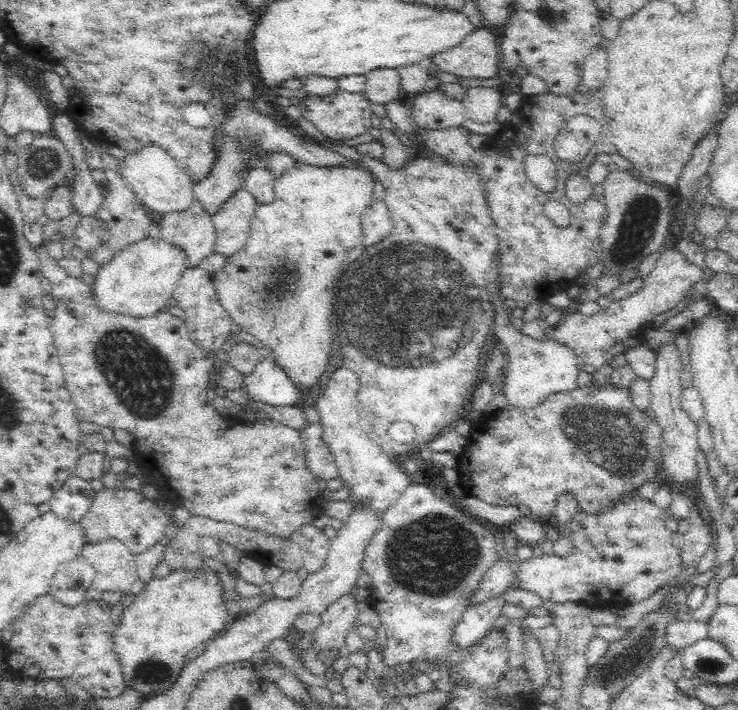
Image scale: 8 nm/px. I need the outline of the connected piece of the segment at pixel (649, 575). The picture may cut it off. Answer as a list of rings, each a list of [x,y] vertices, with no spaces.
[[[638,490],[621,496],[615,505],[604,509],[599,515],[596,513],[588,515],[579,510],[572,520],[560,529],[561,537],[569,539],[574,545],[569,556],[560,557],[555,553],[543,553],[539,557],[522,561],[516,569],[515,587],[535,592],[544,601],[552,600],[557,603],[576,601],[592,609],[640,603],[682,572],[681,550],[672,542],[665,519],[666,510],[656,505],[653,500],[639,496]]]

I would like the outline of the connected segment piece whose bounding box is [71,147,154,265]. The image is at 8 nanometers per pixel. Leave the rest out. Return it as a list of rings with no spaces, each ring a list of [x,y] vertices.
[[[100,147],[97,150],[100,150],[100,156],[103,160],[102,170],[106,186],[104,202],[100,205],[94,217],[81,216],[80,224],[71,239],[75,246],[86,252],[86,258],[92,258],[101,265],[108,262],[125,246],[148,237],[148,230],[150,230],[154,221],[150,217],[150,211],[147,210],[146,205],[140,203],[129,186],[124,183],[124,177],[118,171],[118,168],[120,168],[118,161],[112,155],[106,153],[106,150],[102,150]]]

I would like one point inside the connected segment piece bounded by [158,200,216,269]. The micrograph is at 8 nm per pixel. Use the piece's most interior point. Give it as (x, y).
(193, 231)

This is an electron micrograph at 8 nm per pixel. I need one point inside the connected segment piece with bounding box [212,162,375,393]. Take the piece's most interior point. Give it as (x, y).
(279, 287)

